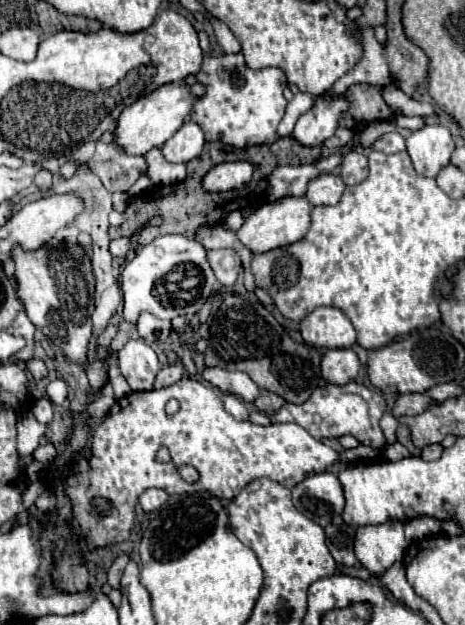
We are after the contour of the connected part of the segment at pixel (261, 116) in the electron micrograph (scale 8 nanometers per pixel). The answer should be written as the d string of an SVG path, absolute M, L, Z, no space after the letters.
M205 53L197 81L205 85L205 95L199 97L199 103L195 103L195 115L191 115L191 119L203 127L207 141L223 141L235 143L235 147L249 147L259 143L267 145L277 139L277 125L287 105L287 99L283 97L287 79L281 69L269 67L253 71L245 65L243 53Z

